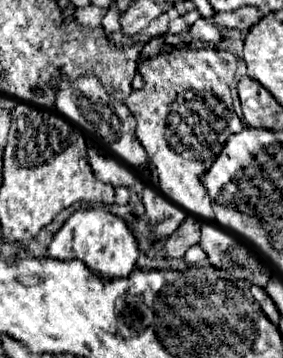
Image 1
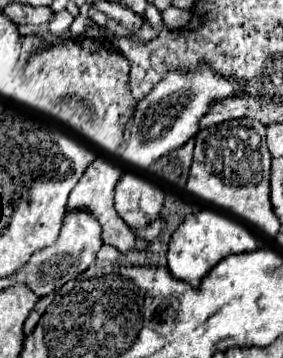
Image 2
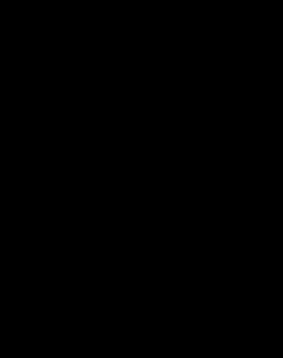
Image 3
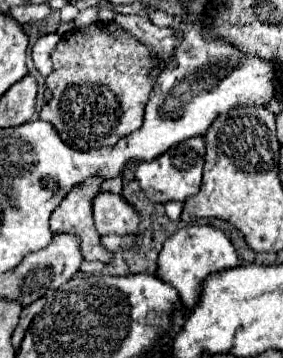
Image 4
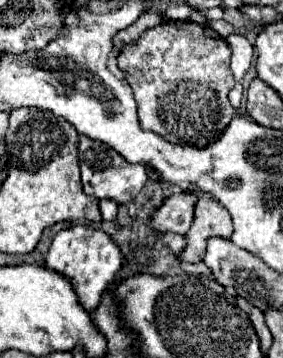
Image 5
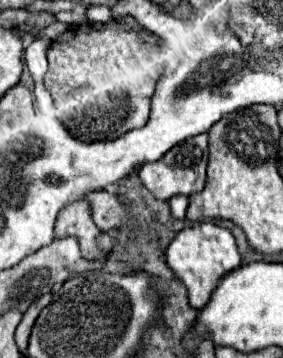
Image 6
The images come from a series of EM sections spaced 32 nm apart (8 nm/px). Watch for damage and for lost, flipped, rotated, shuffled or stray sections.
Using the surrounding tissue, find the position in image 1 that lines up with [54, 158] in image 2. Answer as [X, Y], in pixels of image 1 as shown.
[237, 186]

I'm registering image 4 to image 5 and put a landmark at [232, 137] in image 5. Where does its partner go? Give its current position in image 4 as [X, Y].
[50, 137]

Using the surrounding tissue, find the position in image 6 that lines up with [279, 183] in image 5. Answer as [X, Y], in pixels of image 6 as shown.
[7, 180]

